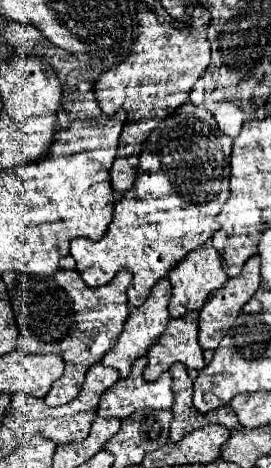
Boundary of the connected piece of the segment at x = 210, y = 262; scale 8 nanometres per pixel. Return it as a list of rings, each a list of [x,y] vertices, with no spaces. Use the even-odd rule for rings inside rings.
[[[203,245],[195,251],[191,251],[171,273],[169,273],[169,281],[171,281],[171,303],[169,303],[169,313],[171,317],[183,317],[189,311],[199,311],[205,303],[205,299],[209,297],[209,293],[217,291],[223,287],[223,283],[227,283],[221,259],[217,255],[217,251],[213,249],[213,245]]]

